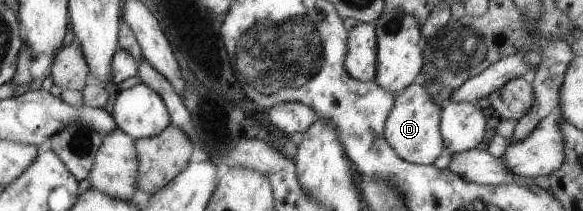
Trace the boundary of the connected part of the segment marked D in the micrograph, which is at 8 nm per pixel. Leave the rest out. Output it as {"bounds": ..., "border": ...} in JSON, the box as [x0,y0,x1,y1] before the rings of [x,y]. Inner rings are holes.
{"bounds":[383,82,443,165],"border":[[[412,82],[393,97],[393,104],[384,122],[383,136],[394,153],[411,164],[431,165],[443,149],[439,134],[439,117],[442,106],[438,105],[424,86]]]}

